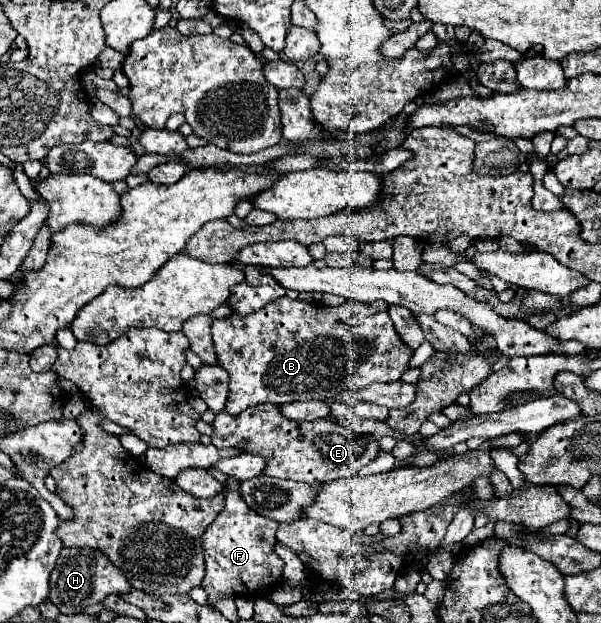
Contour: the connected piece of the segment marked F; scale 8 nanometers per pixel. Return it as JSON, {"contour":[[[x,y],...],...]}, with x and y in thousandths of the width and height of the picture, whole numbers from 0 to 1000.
{"contour":[[[378,764],[374,774],[374,815],[341,851],[338,880],[341,880],[341,931],[338,947],[348,953],[351,973],[368,953],[388,957],[414,957],[414,950],[448,947],[461,934],[468,934],[471,899],[458,889],[458,854],[461,838],[451,831],[438,831],[434,825],[421,822],[401,796],[398,787],[401,774],[391,764]]]}

